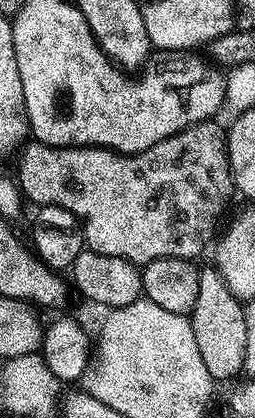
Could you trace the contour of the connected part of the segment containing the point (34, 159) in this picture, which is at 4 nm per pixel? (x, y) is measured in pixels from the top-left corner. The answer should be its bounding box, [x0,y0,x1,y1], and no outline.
[16,119,235,267]

